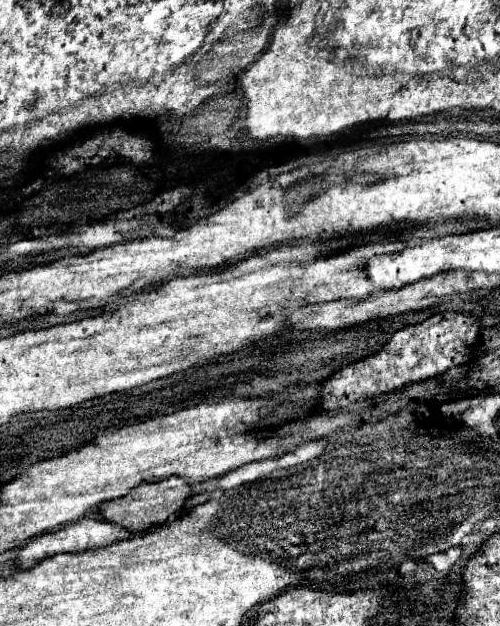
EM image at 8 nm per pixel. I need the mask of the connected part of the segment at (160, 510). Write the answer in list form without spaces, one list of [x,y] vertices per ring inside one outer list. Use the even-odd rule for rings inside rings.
[[[169,477],[157,483],[147,483],[143,481],[139,487],[131,489],[125,497],[113,499],[113,501],[103,501],[99,505],[101,515],[109,521],[109,523],[117,523],[123,525],[125,529],[129,529],[131,533],[141,533],[153,525],[163,525],[167,523],[171,517],[175,517],[177,511],[181,511],[185,499],[191,495],[189,483],[179,479],[179,477]]]

